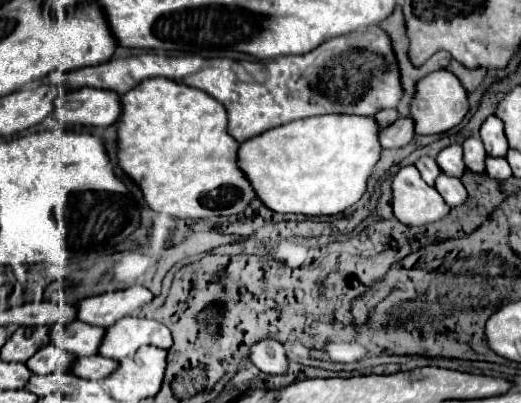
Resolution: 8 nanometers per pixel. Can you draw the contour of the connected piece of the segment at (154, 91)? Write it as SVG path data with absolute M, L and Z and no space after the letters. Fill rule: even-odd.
M151 77L123 95L123 113L119 121L119 165L141 187L147 205L157 213L179 219L201 219L243 213L257 193L239 169L239 143L227 131L227 109L209 93L171 81Z

